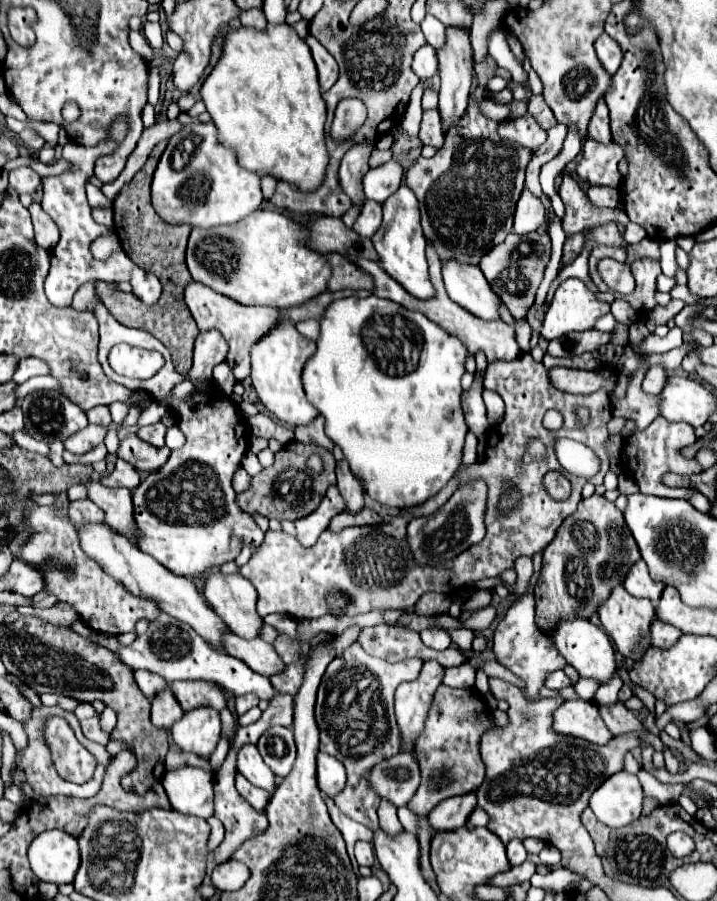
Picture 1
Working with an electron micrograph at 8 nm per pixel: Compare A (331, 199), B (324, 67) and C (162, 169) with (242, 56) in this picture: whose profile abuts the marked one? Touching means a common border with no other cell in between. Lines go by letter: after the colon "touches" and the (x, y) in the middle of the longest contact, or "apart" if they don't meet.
A: touches (321, 178)
B: touches (314, 62)
C: touches (233, 149)

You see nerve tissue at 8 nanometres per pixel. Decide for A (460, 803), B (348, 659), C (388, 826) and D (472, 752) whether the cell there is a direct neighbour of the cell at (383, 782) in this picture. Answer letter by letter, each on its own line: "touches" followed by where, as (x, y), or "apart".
A: apart
B: touches (371, 768)
C: touches (390, 803)
D: touches (419, 778)

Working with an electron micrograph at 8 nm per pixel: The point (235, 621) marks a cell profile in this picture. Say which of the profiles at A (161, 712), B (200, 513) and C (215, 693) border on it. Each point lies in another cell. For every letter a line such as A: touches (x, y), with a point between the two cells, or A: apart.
A: apart
B: touches (210, 569)
C: apart

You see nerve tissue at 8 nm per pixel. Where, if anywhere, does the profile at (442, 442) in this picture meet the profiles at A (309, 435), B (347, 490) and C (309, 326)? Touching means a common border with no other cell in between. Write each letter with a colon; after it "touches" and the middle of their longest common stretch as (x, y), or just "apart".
A: touches (324, 429)
B: touches (355, 476)
C: touches (319, 330)

